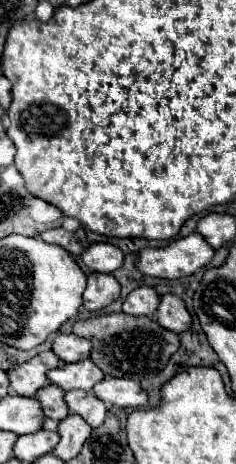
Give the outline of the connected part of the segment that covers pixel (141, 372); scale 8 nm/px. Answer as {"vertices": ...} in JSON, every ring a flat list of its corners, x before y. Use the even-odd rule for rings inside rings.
{"vertices":[[124,312,102,314,88,320,78,320,72,326,76,336,88,338,92,342,90,360,108,376,142,380,152,374,158,374,170,360,170,356,180,348,180,336,164,330,150,316,130,316]]}

